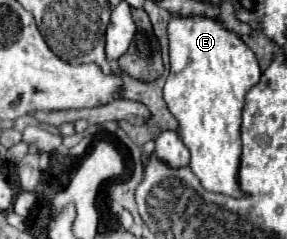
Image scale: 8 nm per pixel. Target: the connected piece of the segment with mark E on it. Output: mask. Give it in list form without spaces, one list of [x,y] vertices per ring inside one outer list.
[[[172,16],[168,22],[168,40],[170,74],[164,84],[164,100],[180,124],[182,142],[190,150],[190,168],[206,190],[242,198],[246,194],[238,184],[242,152],[240,120],[244,96],[260,80],[256,56],[238,34],[202,16]]]

